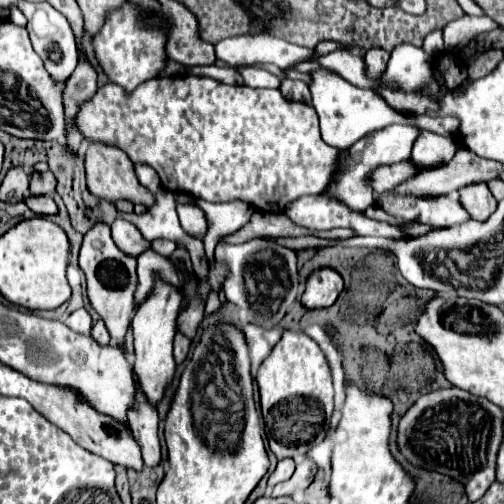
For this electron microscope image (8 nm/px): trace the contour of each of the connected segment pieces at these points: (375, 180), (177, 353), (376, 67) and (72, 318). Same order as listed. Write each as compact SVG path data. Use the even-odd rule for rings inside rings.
M400 162L394 166L378 166L372 174L370 174L370 186L374 196L378 198L382 192L388 192L394 188L394 184L400 184L400 180L414 176L414 172L418 172L420 168L408 164L408 162Z
M178 332L176 338L174 338L174 358L176 358L176 364L182 364L188 356L188 350L190 350L190 340Z
M372 48L364 54L364 64L366 64L366 76L368 78L380 78L382 76L382 68L384 68L384 62L388 62L390 58L390 52L384 52L380 48Z
M80 308L80 310L76 310L76 312L72 312L72 314L68 316L66 324L68 324L72 330L76 330L76 332L88 334L90 328L92 328L92 318L90 318L90 314L88 314L84 308Z

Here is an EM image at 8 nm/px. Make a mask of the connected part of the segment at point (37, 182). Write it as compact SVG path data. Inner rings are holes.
M50 170L46 172L34 172L30 178L30 194L40 196L40 194L54 194L56 188L56 178Z

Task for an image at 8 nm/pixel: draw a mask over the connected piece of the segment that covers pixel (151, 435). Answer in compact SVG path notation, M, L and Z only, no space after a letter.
M140 386L136 390L136 412L132 412L130 430L140 444L144 464L154 468L160 464L160 440L158 440L158 414L154 408L148 408L148 400L144 400L144 394L140 392Z

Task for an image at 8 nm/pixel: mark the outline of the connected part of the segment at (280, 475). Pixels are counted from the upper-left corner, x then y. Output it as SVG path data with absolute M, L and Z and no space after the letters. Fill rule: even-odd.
M292 458L280 460L278 466L276 466L276 470L274 470L274 472L270 474L270 478L268 478L268 490L270 490L272 486L276 486L278 482L288 480L292 474L294 474L294 460L292 460Z

